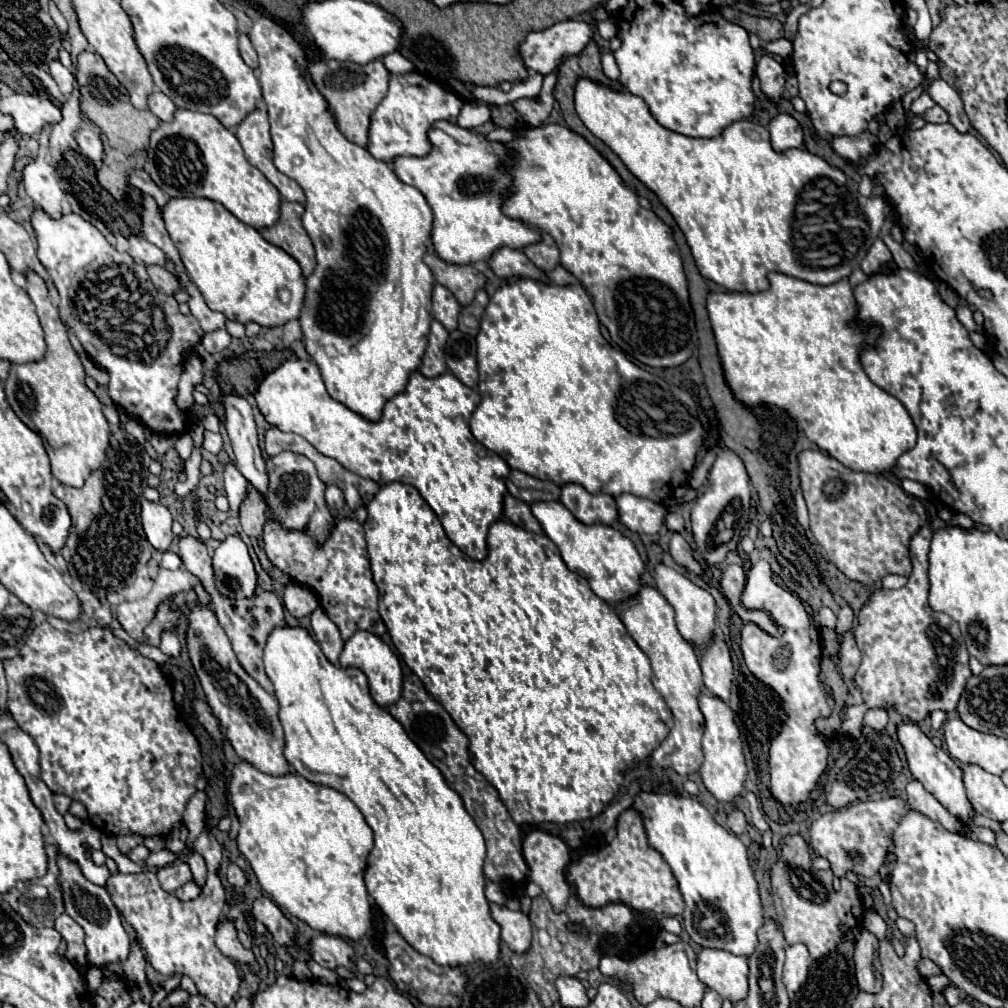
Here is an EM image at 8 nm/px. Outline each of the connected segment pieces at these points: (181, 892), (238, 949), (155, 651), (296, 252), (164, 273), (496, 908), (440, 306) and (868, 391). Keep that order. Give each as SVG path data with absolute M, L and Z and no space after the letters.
M189 880L187 884L183 884L181 888L177 888L177 898L181 898L181 900L193 900L193 898L197 898L199 896L199 892L201 892L201 888L199 888L199 884L195 882L195 880Z
M221 922L219 928L217 928L217 948L231 960L237 960L239 964L245 964L251 968L253 974L259 974L261 972L261 966L255 958L255 954L247 948L243 948L243 944L237 940L237 930L231 922Z
M137 644L137 650L139 650L143 656L147 656L147 658L151 658L151 660L159 662L159 664L165 664L165 662L169 662L169 656L165 656L165 654L163 654L159 648L155 648L155 646Z
M283 200L279 220L273 226L263 228L261 236L293 256L303 270L303 278L307 278L315 268L315 252L305 228L301 226L303 212L303 204Z
M145 266L145 268L147 268L147 274L149 274L153 286L159 292L173 294L175 290L179 290L179 282L177 282L177 276L173 272L165 270L163 266Z
M495 902L491 906L491 916L501 928L501 940L515 952L525 952L531 942L531 922L525 912L513 912Z
M441 284L433 286L433 318L439 320L449 332L457 328L457 318L461 304L455 300L455 296Z
M769 272L767 278L769 288L765 292L711 292L707 296L707 312L723 376L735 400L747 408L767 404L785 410L811 442L851 470L871 474L889 472L897 458L915 446L917 432L905 406L873 384L859 364L861 346L871 344L879 330L855 330L847 324L855 314L849 278L829 286L815 286L779 272Z

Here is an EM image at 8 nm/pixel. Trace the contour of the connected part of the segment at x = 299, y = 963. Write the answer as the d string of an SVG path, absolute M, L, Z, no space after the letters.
M295 960L293 976L295 976L297 980L311 980L311 978L313 978L313 976L311 976L311 970L309 970L309 966L307 966L307 962L303 962L303 960Z

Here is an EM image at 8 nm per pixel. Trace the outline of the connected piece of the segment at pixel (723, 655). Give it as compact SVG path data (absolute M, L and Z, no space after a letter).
M713 638L707 644L707 650L701 658L701 670L703 670L705 688L713 696L727 702L729 690L731 690L731 680L733 680L733 662L731 662L731 654L729 654L725 640Z

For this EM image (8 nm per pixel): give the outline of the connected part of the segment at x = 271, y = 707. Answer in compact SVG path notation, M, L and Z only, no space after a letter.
M195 604L187 614L187 650L193 662L193 668L199 676L205 700L219 720L221 730L225 732L227 740L235 748L237 756L255 764L261 772L279 776L289 772L289 764L283 756L283 730L279 728L277 710L279 704L273 694L265 692L239 664L233 646L221 628L215 612L205 604Z

